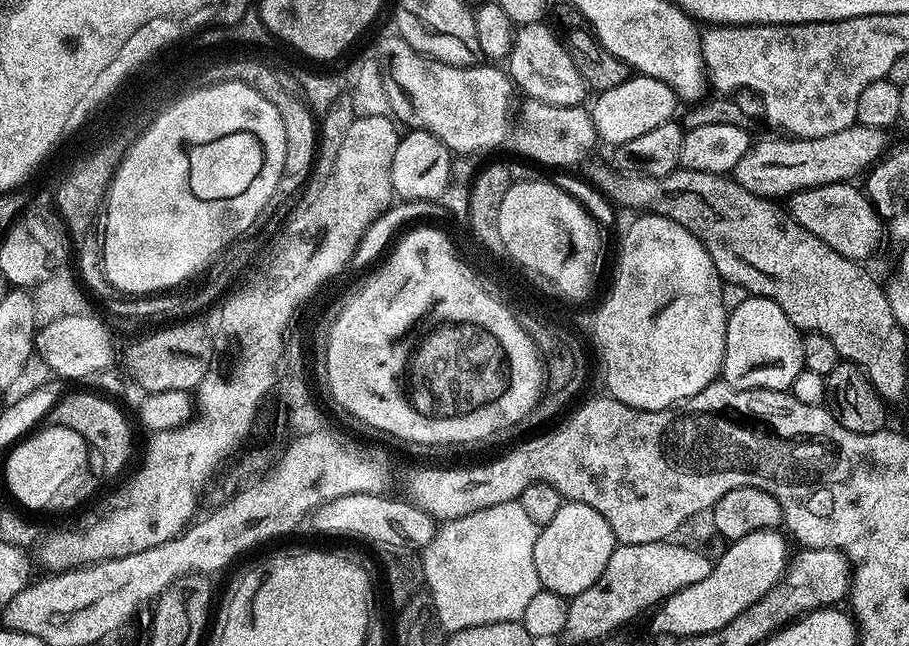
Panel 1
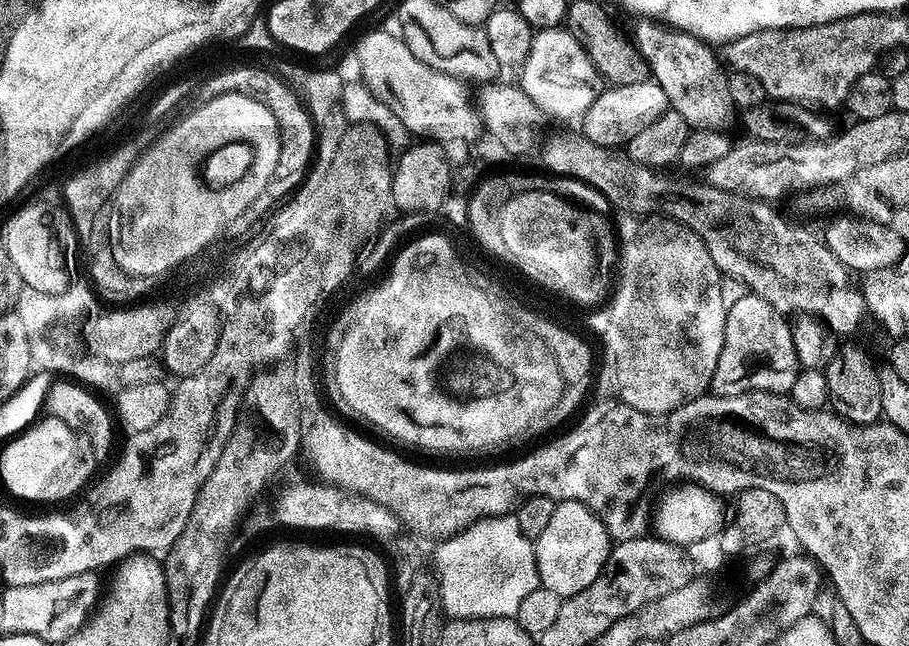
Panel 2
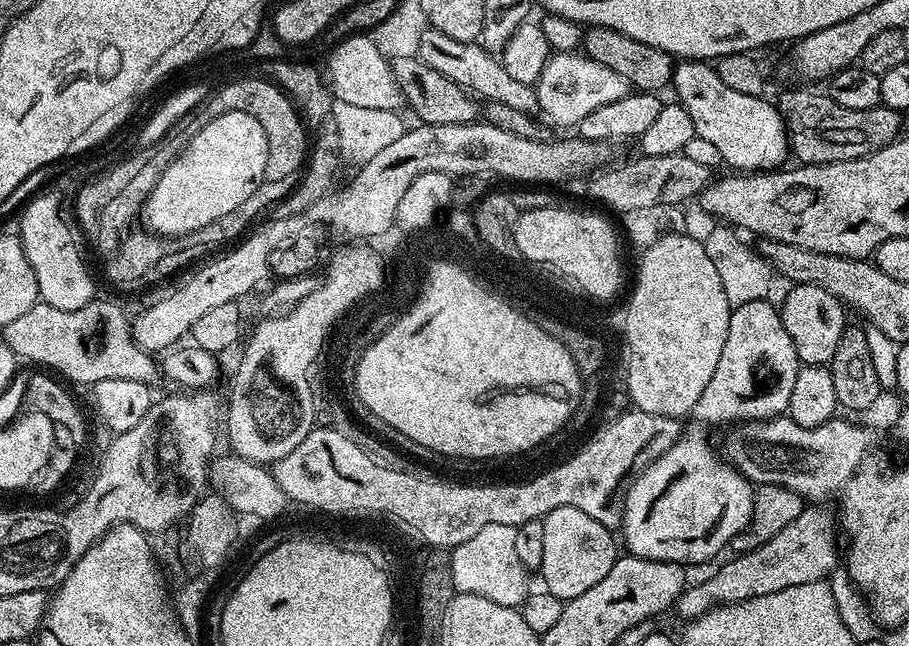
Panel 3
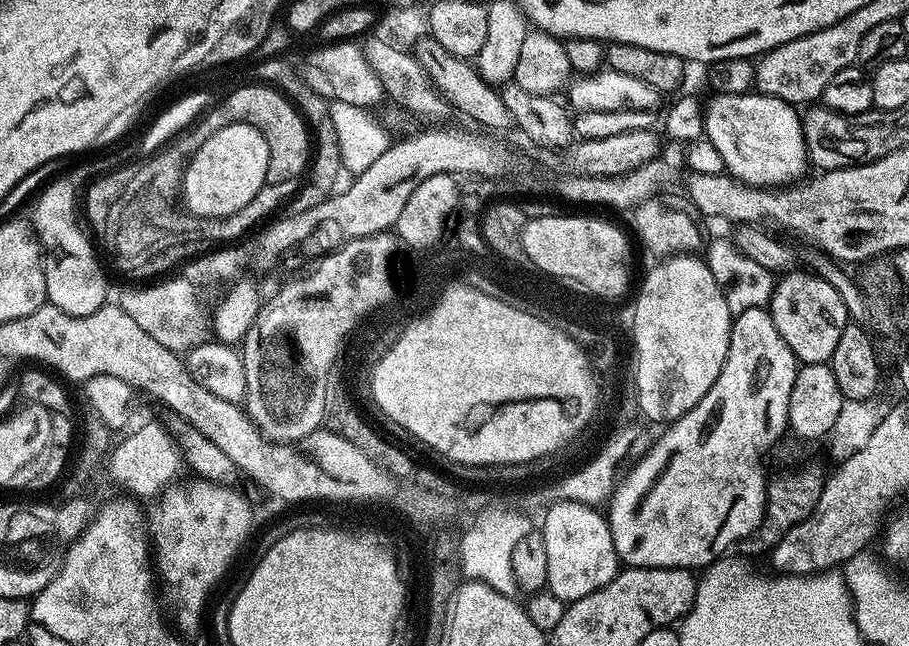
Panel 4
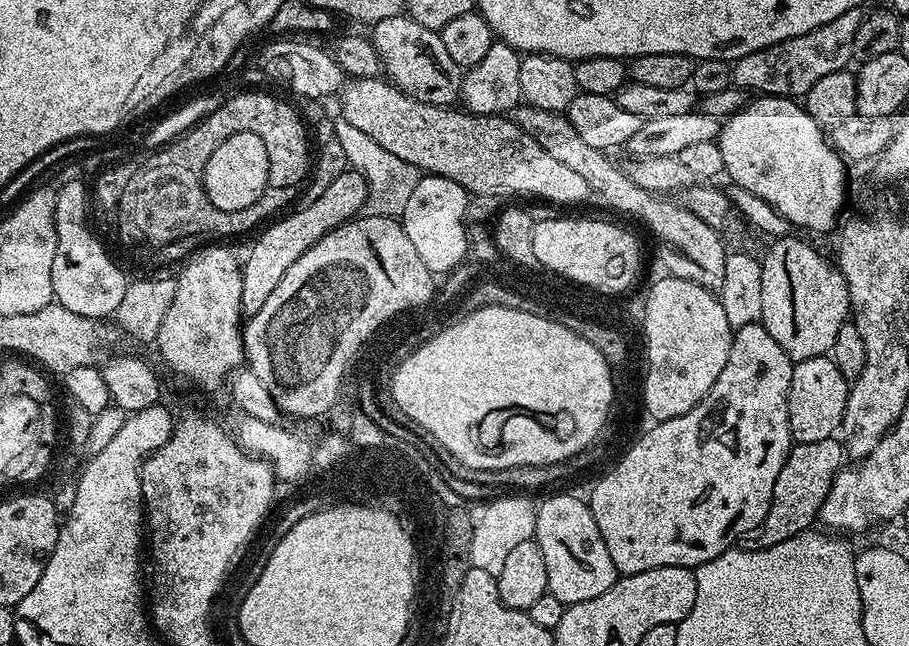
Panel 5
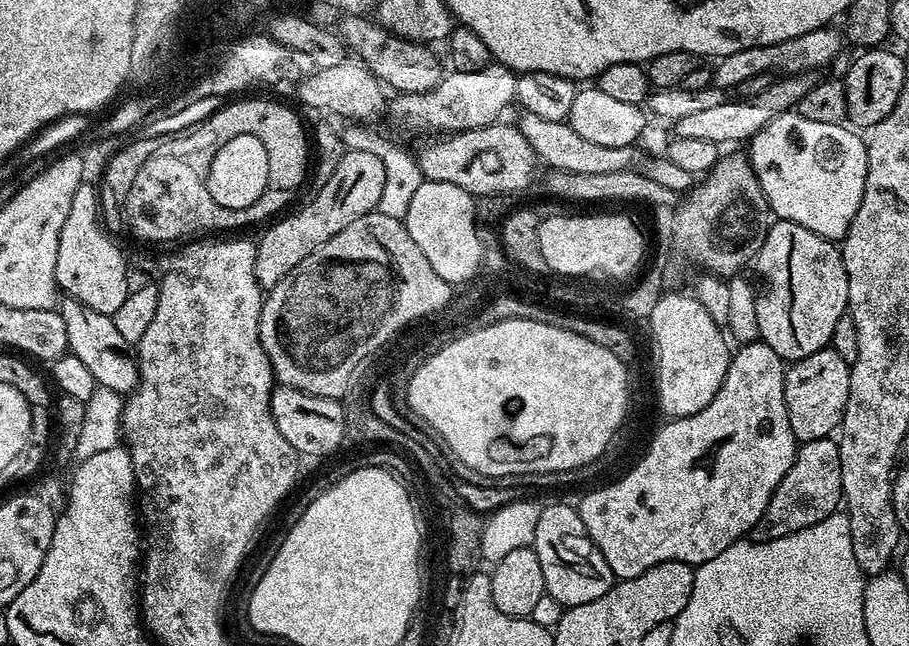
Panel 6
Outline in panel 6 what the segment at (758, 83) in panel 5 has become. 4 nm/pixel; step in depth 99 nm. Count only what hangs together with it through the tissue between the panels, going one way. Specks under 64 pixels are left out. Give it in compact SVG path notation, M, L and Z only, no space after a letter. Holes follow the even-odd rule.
M825 26L818 30L810 30L806 34L802 34L798 38L786 38L786 42L774 42L770 46L750 46L750 50L738 50L729 56L719 57L715 61L716 69L712 72L711 83L717 88L725 90L739 89L742 82L756 82L764 76L767 72L774 72L772 74L783 74L785 76L792 76L801 72L816 72L824 68L836 55L840 52L840 47L845 47L846 40L842 35L841 29L836 26Z

